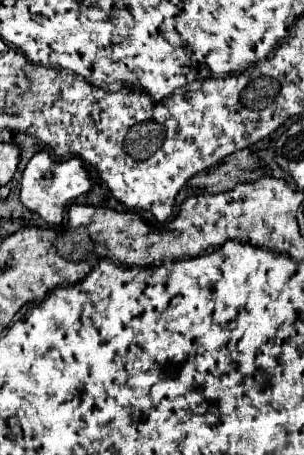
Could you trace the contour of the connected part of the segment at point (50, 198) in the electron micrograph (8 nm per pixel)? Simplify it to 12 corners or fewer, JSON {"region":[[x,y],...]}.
{"region":[[32,156],[22,204],[60,224],[68,202],[92,190],[80,158]]}

